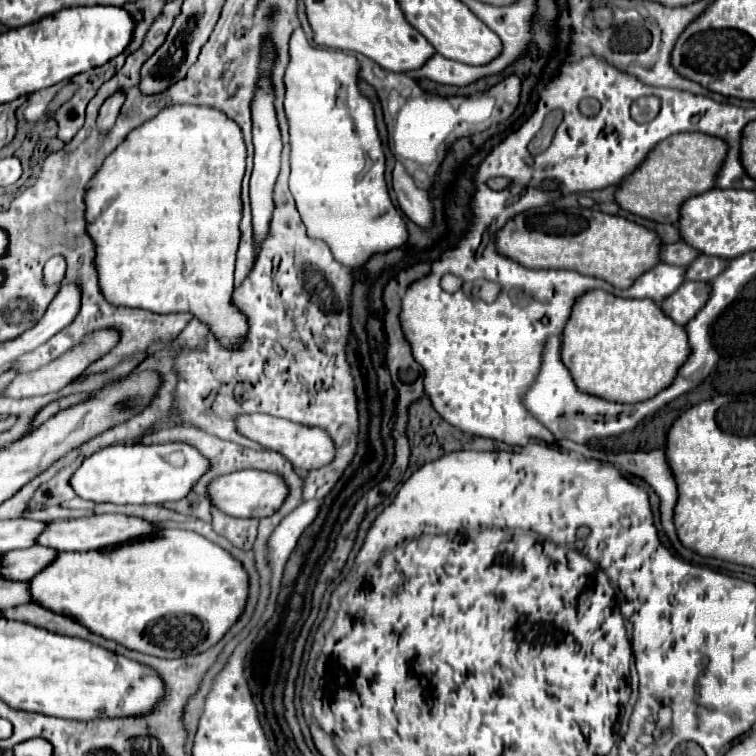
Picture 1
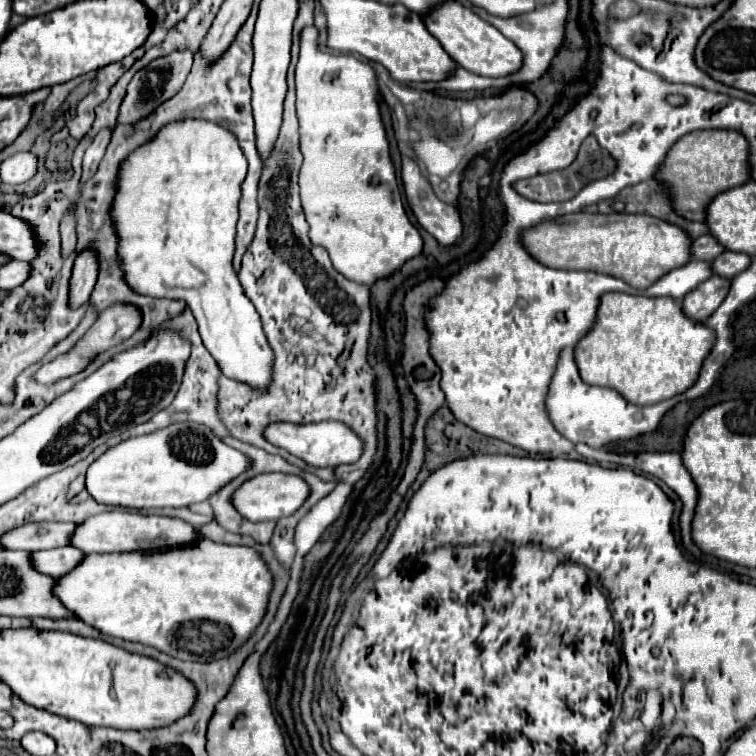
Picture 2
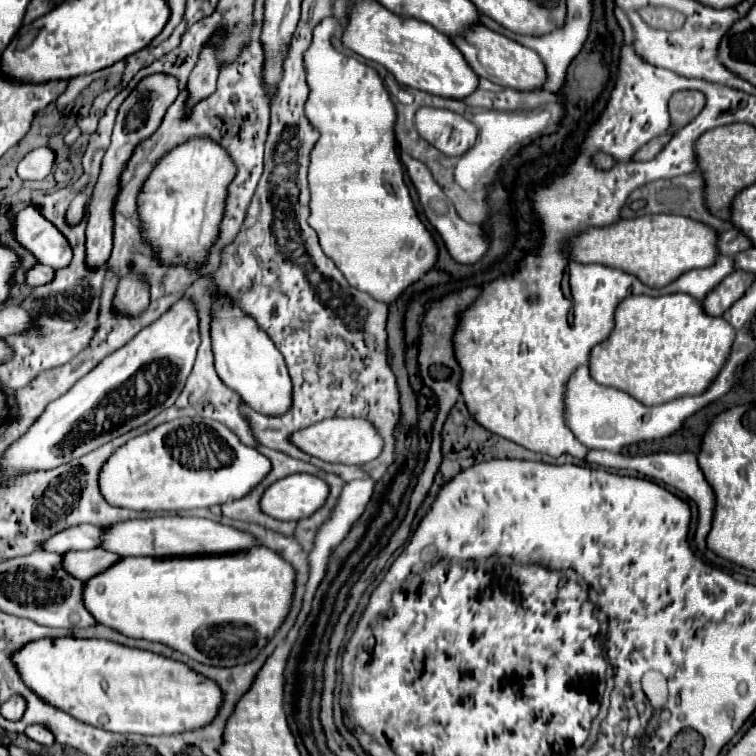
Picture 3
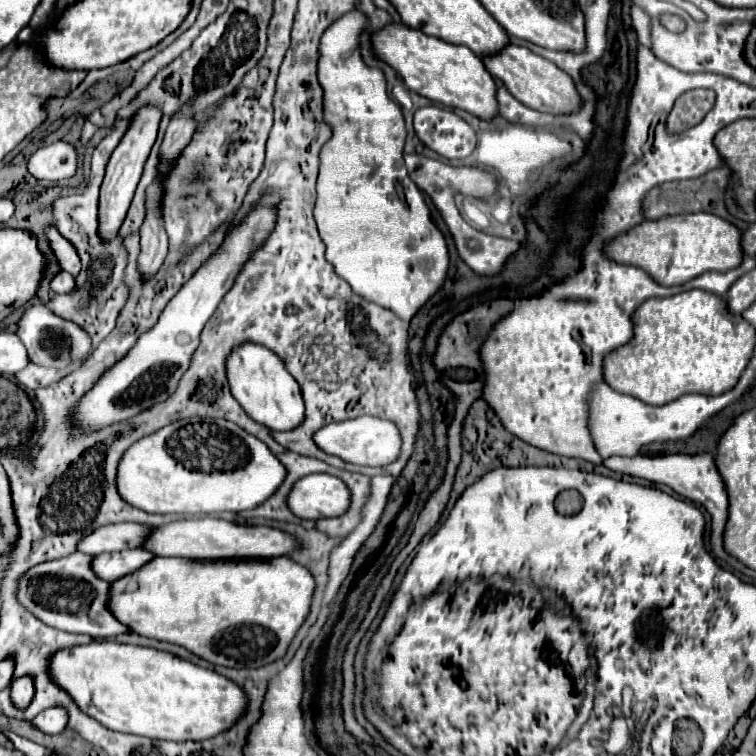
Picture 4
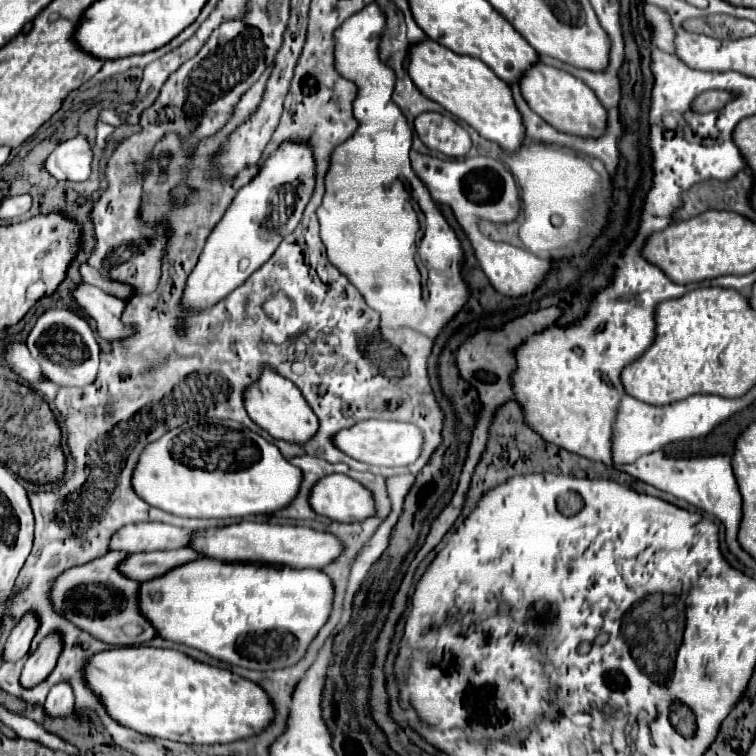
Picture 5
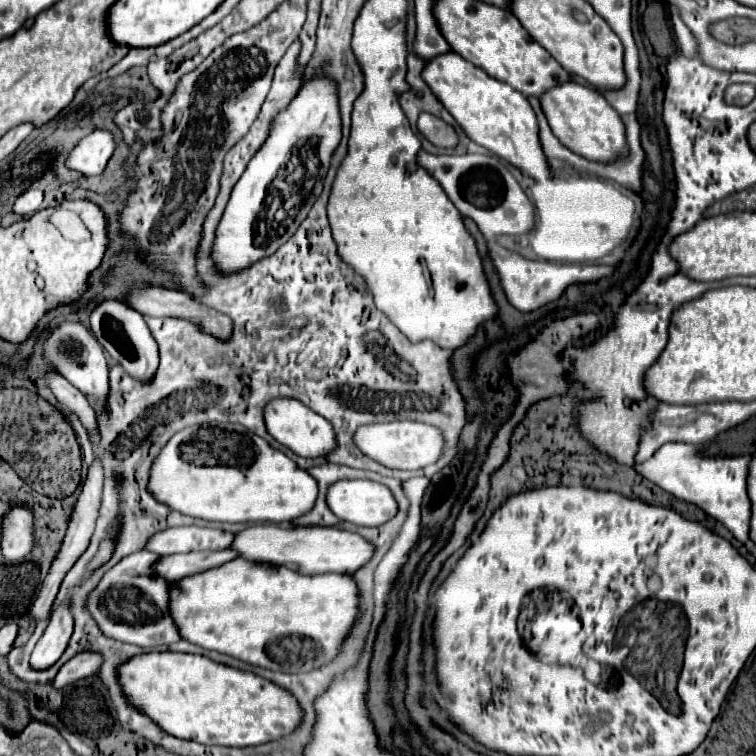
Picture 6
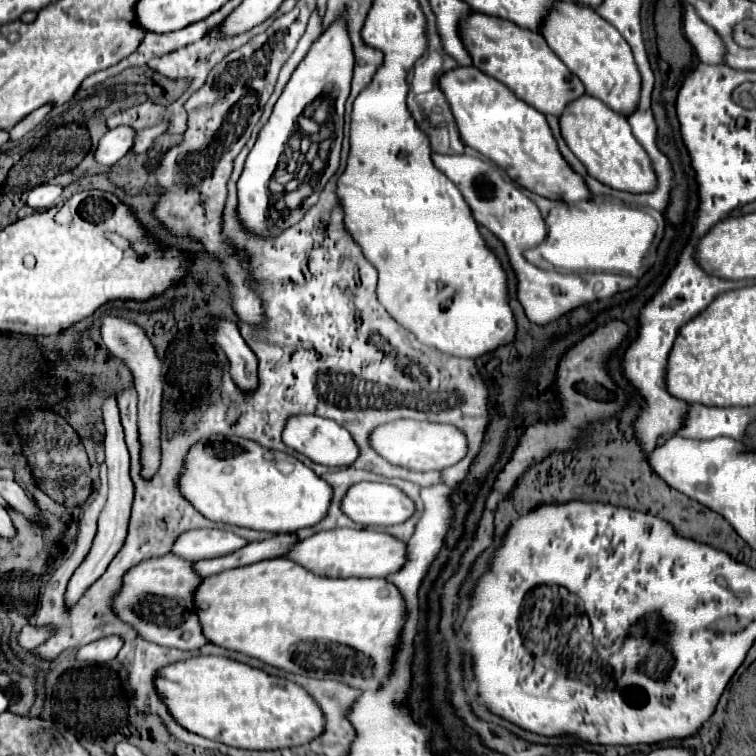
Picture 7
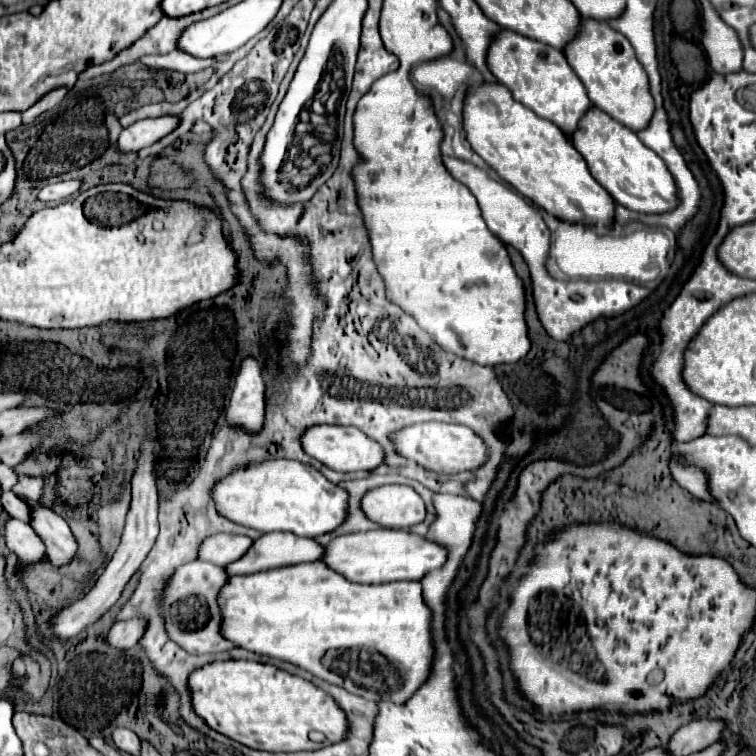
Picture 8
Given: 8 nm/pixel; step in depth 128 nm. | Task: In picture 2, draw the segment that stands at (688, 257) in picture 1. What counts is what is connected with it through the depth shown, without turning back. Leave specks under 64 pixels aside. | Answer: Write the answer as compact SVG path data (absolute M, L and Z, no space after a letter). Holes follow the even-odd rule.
M709 234L694 238L692 240L692 258L694 260L704 260L713 262L713 260L726 249L720 246L716 239Z

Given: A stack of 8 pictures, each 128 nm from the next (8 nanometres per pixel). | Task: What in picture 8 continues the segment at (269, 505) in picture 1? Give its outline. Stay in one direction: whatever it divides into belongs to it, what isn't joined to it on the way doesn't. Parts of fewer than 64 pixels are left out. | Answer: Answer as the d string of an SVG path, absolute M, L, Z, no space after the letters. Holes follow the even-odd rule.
M380 486L362 496L362 512L384 528L410 528L424 520L424 502L410 486Z

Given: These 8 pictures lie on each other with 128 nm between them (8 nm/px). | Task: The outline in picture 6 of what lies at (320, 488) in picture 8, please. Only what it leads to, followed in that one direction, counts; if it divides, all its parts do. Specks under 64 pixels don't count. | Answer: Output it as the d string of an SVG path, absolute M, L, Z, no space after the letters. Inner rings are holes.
M220 424L214 428L198 428L196 432L192 432L192 428L184 428L174 434L152 462L148 492L152 492L152 496L156 496L160 504L166 504L168 508L192 518L208 518L216 522L280 524L292 522L294 518L312 510L318 486L306 470L298 468L296 462L292 462L286 454L274 450L268 442L264 442L248 428L240 424Z

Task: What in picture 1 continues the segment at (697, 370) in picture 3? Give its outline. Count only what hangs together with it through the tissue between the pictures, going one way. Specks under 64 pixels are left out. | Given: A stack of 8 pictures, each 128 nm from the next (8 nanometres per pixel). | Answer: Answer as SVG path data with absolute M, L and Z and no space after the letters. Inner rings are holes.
M604 290L584 292L572 306L560 348L576 388L612 402L642 402L656 396L672 384L688 354L686 330L674 324L656 302L618 298Z

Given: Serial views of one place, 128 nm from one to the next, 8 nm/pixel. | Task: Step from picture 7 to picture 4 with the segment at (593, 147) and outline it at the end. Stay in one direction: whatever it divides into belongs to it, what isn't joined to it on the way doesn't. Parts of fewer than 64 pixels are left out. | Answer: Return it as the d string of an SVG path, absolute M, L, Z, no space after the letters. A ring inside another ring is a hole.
M508 44L500 52L482 58L486 70L492 74L492 78L498 78L504 82L508 92L524 102L526 106L540 110L540 112L552 112L552 114L568 114L574 112L580 106L580 96L572 84L572 78L564 74L556 64L550 60L544 60L542 56L536 56L526 46Z

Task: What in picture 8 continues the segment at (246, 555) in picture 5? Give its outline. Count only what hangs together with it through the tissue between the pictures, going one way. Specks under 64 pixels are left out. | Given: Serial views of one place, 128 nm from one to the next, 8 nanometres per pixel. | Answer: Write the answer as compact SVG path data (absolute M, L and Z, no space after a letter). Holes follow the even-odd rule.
M376 528L368 532L342 534L324 546L324 564L352 582L394 582L394 580L420 580L424 574L438 570L446 560L446 550L422 536L408 530Z

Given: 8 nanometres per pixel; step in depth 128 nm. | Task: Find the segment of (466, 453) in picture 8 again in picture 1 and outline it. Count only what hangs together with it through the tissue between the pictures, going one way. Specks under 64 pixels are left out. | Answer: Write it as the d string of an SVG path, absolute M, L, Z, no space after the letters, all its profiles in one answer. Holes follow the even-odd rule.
M240 414L240 416L236 416L236 430L242 436L258 442L260 446L270 448L270 450L282 454L294 468L300 468L300 470L322 468L322 466L330 464L332 458L334 458L334 454L336 454L334 444L332 444L330 436L324 430L320 430L320 428L308 428L308 426L290 422L290 420L284 420L284 418L276 418L276 416Z

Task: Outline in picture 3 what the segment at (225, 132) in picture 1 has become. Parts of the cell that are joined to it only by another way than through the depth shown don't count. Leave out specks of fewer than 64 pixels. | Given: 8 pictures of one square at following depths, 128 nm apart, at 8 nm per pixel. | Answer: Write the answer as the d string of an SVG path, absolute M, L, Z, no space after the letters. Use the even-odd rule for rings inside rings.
M208 136L188 138L156 162L156 168L140 190L136 206L142 224L140 234L162 264L183 264L191 268L206 264L208 252L220 236L228 184L234 176L236 164L232 156ZM222 292L214 294L212 302L212 354L214 366L220 380L240 394L244 402L248 402L256 412L268 416L284 414L292 404L292 382L286 370L286 362L282 354L276 350L270 336L252 320L236 300L224 296Z

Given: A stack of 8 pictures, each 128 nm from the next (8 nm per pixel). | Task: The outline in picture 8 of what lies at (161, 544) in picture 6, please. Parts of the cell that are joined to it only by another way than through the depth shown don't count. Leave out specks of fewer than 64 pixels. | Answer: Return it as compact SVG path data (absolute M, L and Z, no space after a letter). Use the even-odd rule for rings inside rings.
M214 534L202 540L198 560L212 562L216 566L226 566L234 560L238 560L248 548L252 540L248 536L238 534Z

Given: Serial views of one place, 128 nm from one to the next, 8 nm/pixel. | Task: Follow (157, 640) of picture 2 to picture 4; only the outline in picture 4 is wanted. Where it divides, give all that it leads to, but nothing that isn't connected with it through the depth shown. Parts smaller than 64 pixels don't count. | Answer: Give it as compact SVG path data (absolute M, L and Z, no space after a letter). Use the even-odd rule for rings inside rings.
M286 556L276 560L152 558L144 568L110 584L112 596L108 596L108 608L112 608L116 620L128 630L146 638L178 644L210 664L228 668L258 668L282 658L302 620L308 616L314 590L312 574Z

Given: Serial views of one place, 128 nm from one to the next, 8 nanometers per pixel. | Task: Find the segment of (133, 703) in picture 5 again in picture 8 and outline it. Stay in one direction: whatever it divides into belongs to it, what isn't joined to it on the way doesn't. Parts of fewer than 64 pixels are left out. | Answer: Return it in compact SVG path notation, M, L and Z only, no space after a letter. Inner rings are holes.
M214 660L208 662L196 672L190 672L188 676L188 690L190 690L190 702L196 716L204 720L204 724L248 748L254 750L266 750L266 752L304 752L304 750L316 750L330 744L340 742L348 732L348 720L346 714L340 710L340 706L320 688L316 688L312 682L302 680L298 676L292 676L284 670L278 670L272 664L260 664L250 660ZM310 732L324 734L324 742L312 742Z

